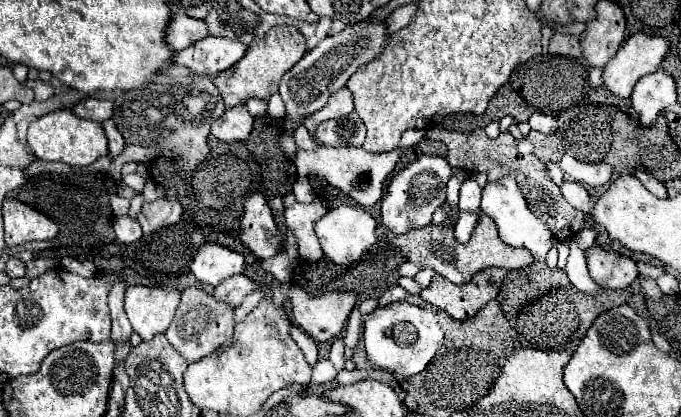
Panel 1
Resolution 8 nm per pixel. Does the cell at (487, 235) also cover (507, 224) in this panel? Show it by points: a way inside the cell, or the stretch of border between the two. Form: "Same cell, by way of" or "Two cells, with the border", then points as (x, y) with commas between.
Two cells, with the border (481, 213), (488, 215), (495, 221), (499, 237), (507, 245), (528, 249), (533, 254), (534, 261)

